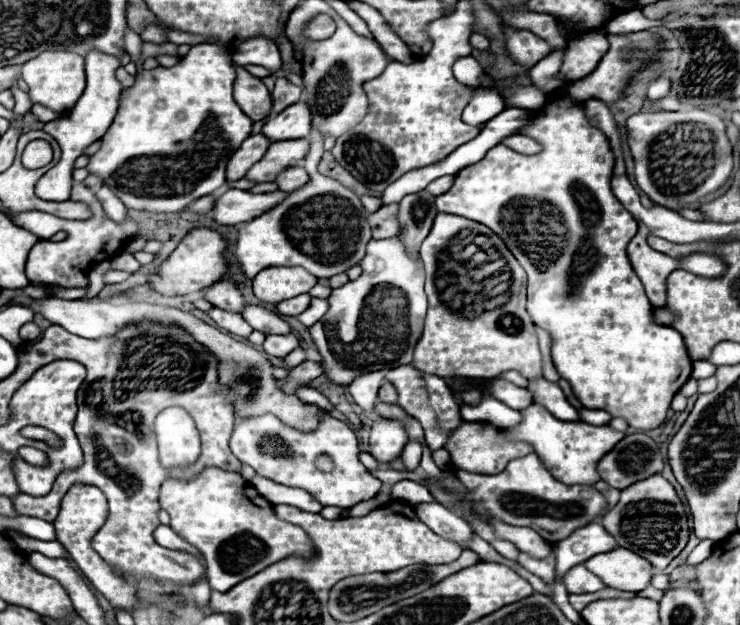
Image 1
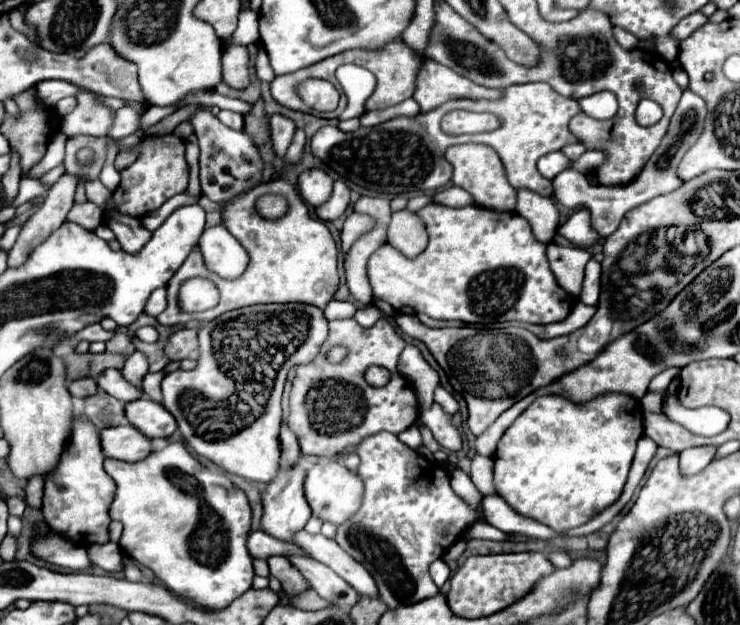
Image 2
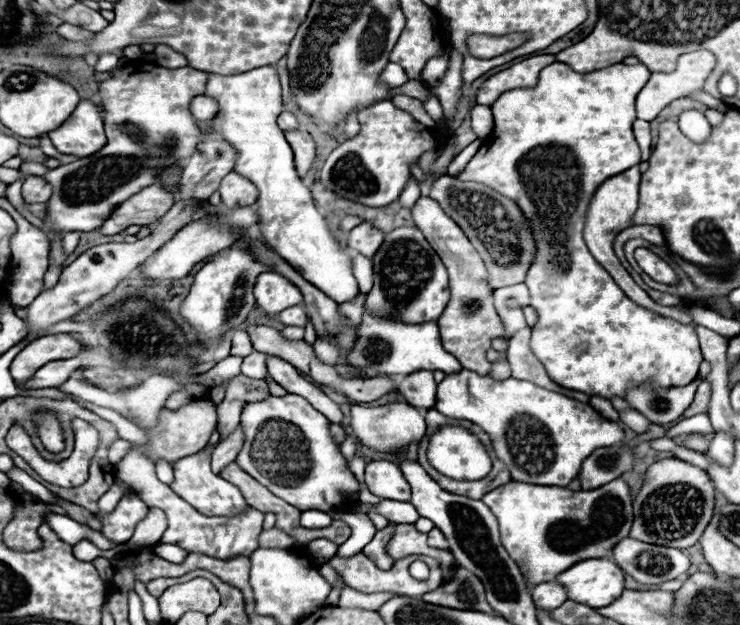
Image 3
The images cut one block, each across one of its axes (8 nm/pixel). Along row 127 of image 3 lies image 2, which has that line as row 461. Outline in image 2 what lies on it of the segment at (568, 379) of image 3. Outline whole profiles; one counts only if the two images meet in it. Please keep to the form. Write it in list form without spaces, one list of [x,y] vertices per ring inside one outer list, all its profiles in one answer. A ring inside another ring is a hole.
[[[558,394],[538,396],[498,442],[498,450],[494,454],[496,492],[516,512],[534,518],[556,532],[582,526],[620,496],[634,460],[636,442],[642,434],[644,420],[636,398],[624,394],[598,394],[598,398],[590,402],[576,404]]]

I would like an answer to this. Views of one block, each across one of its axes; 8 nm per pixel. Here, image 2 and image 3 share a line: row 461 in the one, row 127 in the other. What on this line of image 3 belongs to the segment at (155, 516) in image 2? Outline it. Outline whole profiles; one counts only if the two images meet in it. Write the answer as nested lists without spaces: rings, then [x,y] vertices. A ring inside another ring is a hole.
[[[126,62],[120,72],[116,72],[112,78],[100,82],[100,102],[104,104],[104,128],[108,136],[108,144],[86,158],[80,158],[76,162],[70,162],[66,166],[58,166],[54,170],[48,170],[42,178],[52,186],[52,196],[46,204],[46,218],[42,218],[42,232],[44,234],[66,234],[66,232],[92,232],[112,214],[114,206],[118,202],[124,202],[130,198],[130,194],[136,194],[142,190],[142,186],[150,186],[156,182],[158,168],[170,166],[174,162],[182,164],[184,158],[188,158],[202,136],[202,130],[198,128],[198,122],[190,114],[190,100],[194,96],[200,96],[206,88],[206,72],[200,72],[196,68],[184,66],[184,68],[162,68],[146,62]],[[136,124],[144,132],[144,140],[134,140],[128,136],[122,126]]]

